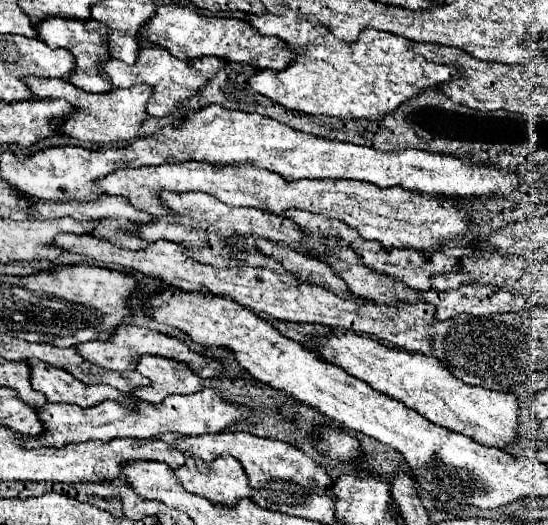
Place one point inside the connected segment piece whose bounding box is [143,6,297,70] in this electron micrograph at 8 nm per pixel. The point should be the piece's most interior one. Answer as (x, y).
(185, 34)

